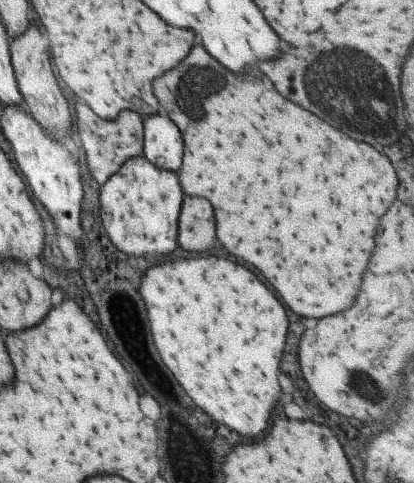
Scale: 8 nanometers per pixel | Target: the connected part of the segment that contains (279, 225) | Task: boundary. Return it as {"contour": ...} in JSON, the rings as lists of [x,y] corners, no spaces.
{"contour":[[[194,45],[194,49],[188,53],[188,57],[182,61],[182,65],[178,65],[176,69],[170,69],[170,73],[166,73],[160,79],[156,77],[154,93],[156,93],[158,101],[160,101],[160,105],[168,111],[168,117],[180,127],[182,137],[184,137],[184,161],[182,161],[182,167],[180,167],[182,191],[192,195],[192,197],[194,195],[206,197],[214,205],[216,225],[218,225],[218,239],[222,241],[222,245],[232,255],[238,255],[244,261],[256,265],[262,271],[262,275],[274,285],[274,289],[278,291],[282,301],[294,313],[318,319],[318,317],[334,315],[334,313],[340,313],[340,311],[348,309],[354,303],[358,291],[360,291],[362,271],[366,269],[368,259],[370,259],[370,255],[374,251],[374,235],[376,235],[376,229],[380,225],[380,217],[388,211],[388,207],[392,205],[392,201],[396,197],[398,177],[396,177],[396,171],[394,171],[390,159],[384,157],[382,153],[378,153],[374,147],[350,139],[342,131],[330,127],[328,123],[324,123],[322,119],[312,115],[310,111],[294,105],[288,99],[284,99],[280,93],[276,93],[272,81],[264,73],[260,73],[256,67],[244,71],[242,75],[240,73],[238,75],[230,73],[211,54],[206,53],[202,49],[202,45]]]}

